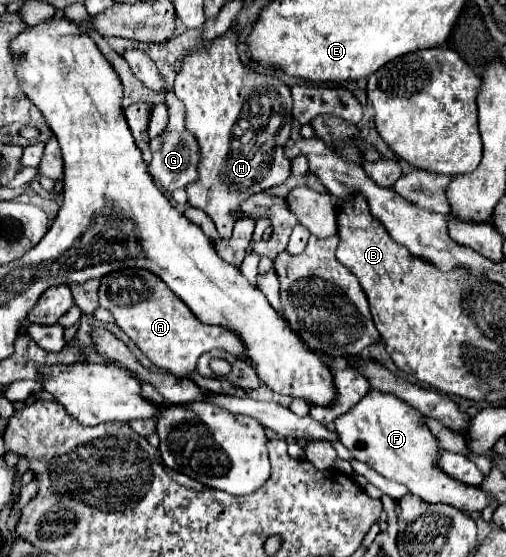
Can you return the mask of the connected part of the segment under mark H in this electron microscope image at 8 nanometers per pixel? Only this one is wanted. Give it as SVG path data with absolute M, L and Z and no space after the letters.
M228 29L202 49L184 57L182 67L176 75L174 93L186 105L186 123L200 141L200 179L188 185L188 201L192 207L202 209L214 221L218 233L228 239L232 235L232 217L228 211L238 209L240 203L252 193L262 193L274 185L280 185L290 175L290 161L282 157L284 141L290 137L292 125L292 95L286 83L276 79L272 73L250 71L238 55L238 31Z

